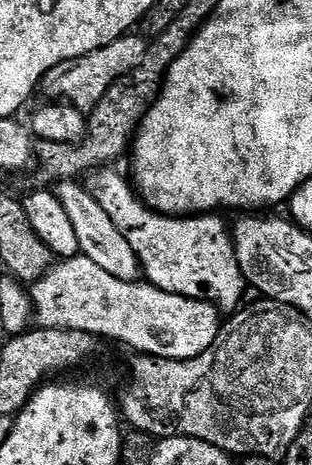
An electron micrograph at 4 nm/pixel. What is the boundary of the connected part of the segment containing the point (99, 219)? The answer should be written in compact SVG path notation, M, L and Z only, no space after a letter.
M77 180L60 181L56 185L56 196L64 207L68 215L68 223L72 223L74 232L74 243L77 252L83 257L92 259L92 263L97 263L103 271L108 271L108 275L116 275L116 279L125 281L136 281L140 277L140 266L138 256L132 251L124 235L120 235L112 219L100 207L97 196L89 188L86 189Z

